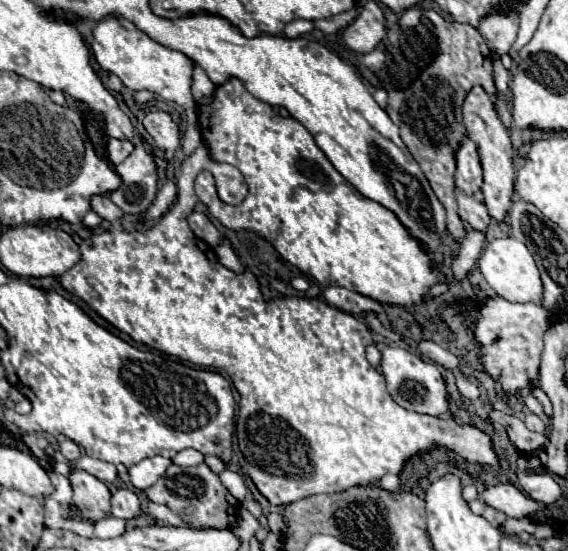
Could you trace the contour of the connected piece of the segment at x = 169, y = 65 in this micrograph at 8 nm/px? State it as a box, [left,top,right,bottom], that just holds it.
[91,16,201,156]

